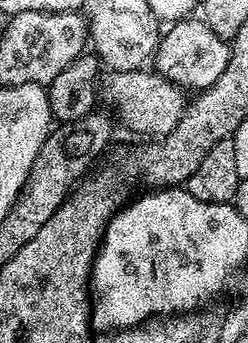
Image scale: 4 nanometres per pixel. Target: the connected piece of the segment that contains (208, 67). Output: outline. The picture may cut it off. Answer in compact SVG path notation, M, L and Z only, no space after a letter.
M200 18L177 20L169 28L172 29L161 35L160 45L156 48L155 71L185 90L203 90L218 82L232 57L229 41L218 38L218 34L214 34Z

